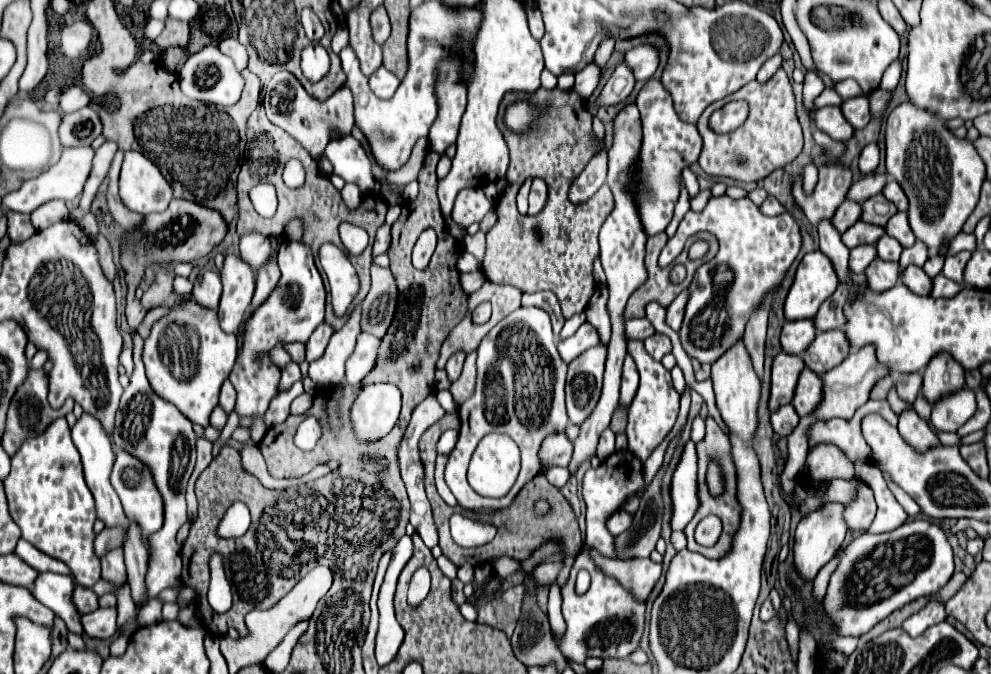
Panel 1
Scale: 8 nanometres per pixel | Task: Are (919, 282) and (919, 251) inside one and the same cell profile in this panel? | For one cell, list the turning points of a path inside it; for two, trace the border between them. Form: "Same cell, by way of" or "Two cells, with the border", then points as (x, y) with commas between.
Two cells, with the border (901, 272), (904, 272), (906, 268), (909, 268), (911, 266), (923, 268)

